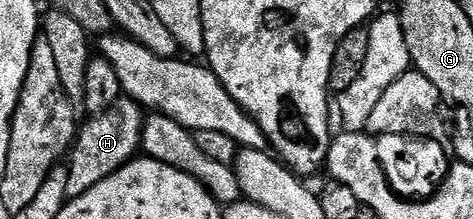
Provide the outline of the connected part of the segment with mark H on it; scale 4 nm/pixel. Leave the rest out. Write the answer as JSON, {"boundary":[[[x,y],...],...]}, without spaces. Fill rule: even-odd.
{"boundary":[[[129,97],[123,98],[105,115],[99,115],[89,121],[91,123],[86,123],[83,127],[81,124],[68,155],[68,196],[70,197],[82,195],[88,189],[92,189],[92,185],[104,181],[104,177],[116,173],[139,154],[142,145],[144,111]]]}

